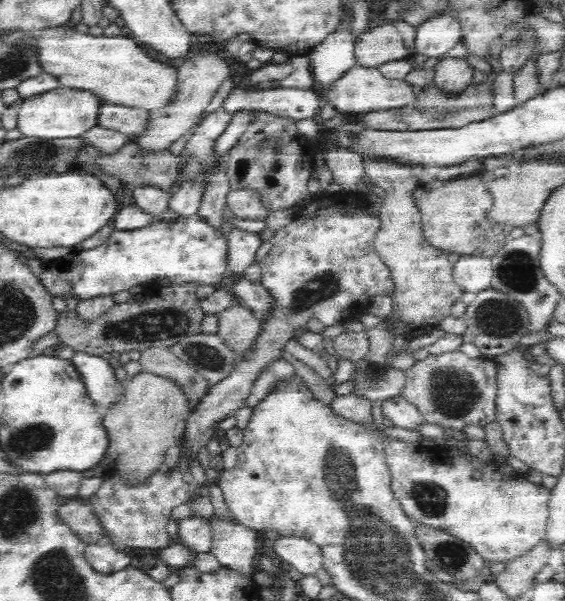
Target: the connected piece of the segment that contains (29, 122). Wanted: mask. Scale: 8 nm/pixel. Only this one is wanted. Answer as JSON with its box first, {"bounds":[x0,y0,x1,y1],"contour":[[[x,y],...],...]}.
{"bounds":[17,87,100,140],"contour":[[[58,87],[53,91],[23,100],[17,113],[17,131],[23,138],[40,140],[79,137],[97,124],[100,99],[91,92]]]}

